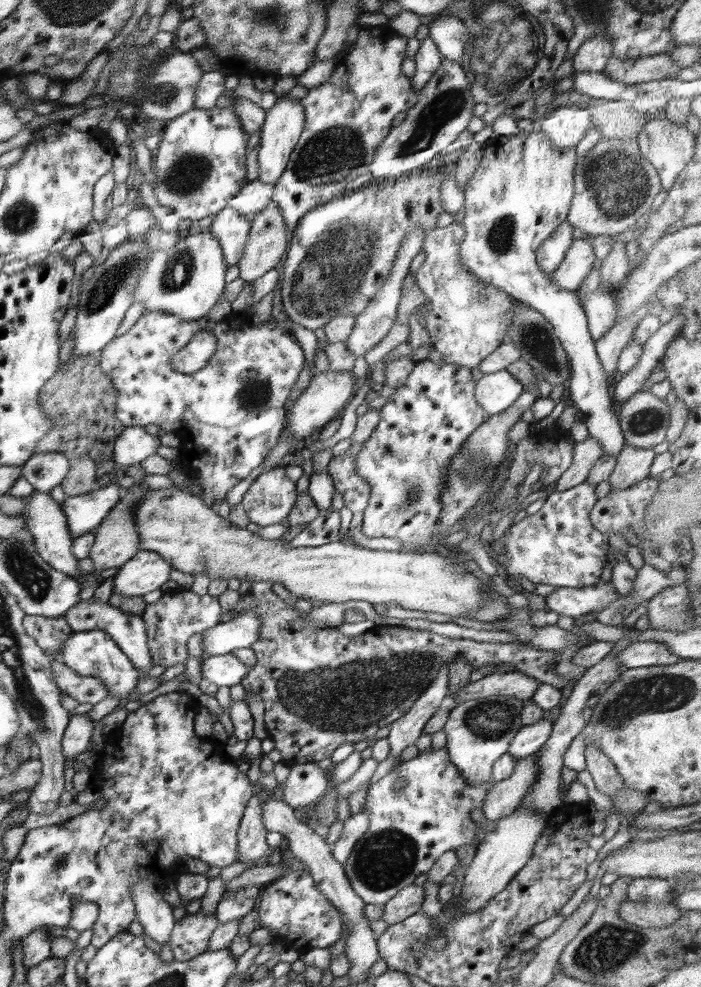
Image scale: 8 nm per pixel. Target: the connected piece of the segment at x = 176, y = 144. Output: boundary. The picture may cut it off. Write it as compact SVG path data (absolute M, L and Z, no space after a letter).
M234 107L192 110L177 116L162 126L162 141L152 156L152 166L156 174L152 184L155 196L161 206L168 208L172 214L180 214L184 220L202 220L210 214L220 212L230 204L240 192L242 180L246 177L246 145L249 134L243 129L242 123Z

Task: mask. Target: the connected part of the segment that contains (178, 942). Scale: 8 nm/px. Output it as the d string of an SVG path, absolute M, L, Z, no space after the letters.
M201 909L184 915L171 932L170 948L174 958L184 962L206 952L210 937L218 925L215 914L207 915Z

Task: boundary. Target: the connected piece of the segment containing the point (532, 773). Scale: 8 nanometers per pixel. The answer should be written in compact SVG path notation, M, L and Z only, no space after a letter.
M535 753L527 758L518 759L514 773L509 778L494 782L482 803L482 810L488 822L502 820L516 812L526 791L530 791L530 787L536 782L536 767L538 764Z

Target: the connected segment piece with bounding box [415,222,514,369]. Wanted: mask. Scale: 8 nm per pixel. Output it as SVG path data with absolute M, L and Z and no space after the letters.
M450 223L446 227L436 227L429 231L423 240L423 250L426 252L426 260L419 270L416 270L416 285L423 291L423 294L430 302L429 315L426 316L426 330L430 333L431 347L443 354L443 361L450 364L457 364L469 369L479 368L480 363L496 351L504 342L506 327L512 323L512 303L506 292L500 292L484 280L478 280L464 264L460 262L460 247L465 235L462 223Z

